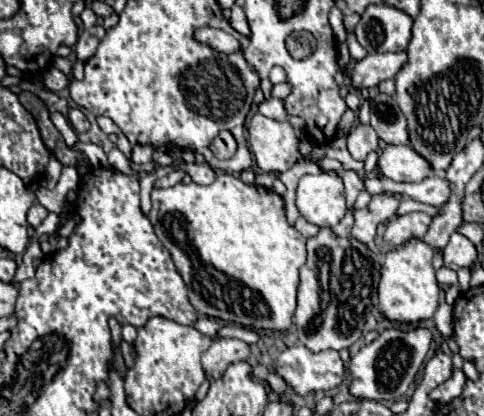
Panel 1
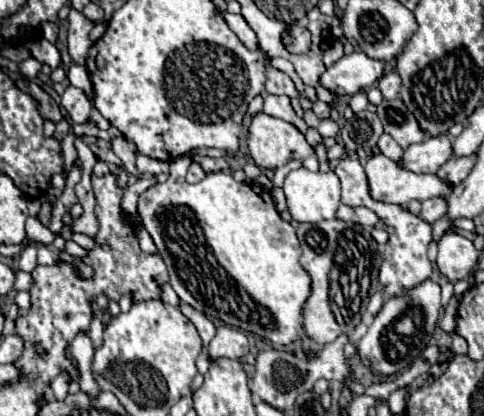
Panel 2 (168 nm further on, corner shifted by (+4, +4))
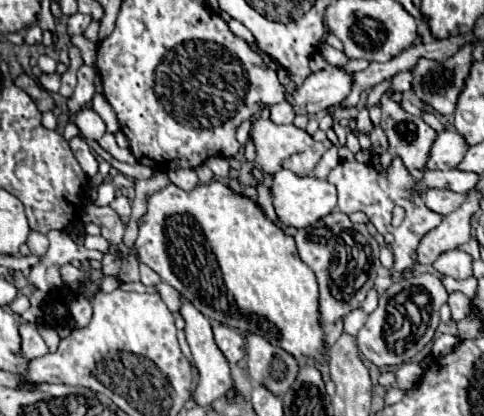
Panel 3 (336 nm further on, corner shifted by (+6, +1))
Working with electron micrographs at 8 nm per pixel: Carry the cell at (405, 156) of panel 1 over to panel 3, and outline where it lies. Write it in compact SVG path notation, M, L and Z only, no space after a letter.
M442 132L432 144L426 168L428 170L450 170L456 168L456 164L464 158L466 142L462 142L462 136L458 132Z

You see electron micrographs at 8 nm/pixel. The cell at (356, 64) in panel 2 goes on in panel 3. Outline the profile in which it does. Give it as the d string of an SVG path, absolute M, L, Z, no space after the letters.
M328 66L326 70L320 70L320 72L310 74L306 78L306 82L296 88L296 92L292 94L292 106L294 106L294 110L298 114L318 114L320 110L326 110L330 106L336 106L344 98L348 98L350 96L350 90L352 90L352 84L354 84L354 76L350 72L346 72L340 66Z

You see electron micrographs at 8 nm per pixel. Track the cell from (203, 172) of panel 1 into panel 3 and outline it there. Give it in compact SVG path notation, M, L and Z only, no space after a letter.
M188 168L188 170L170 170L168 178L170 178L170 182L174 182L182 190L192 190L200 182L192 168Z

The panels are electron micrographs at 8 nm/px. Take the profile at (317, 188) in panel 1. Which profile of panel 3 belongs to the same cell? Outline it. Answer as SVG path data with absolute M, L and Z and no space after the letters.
M280 170L274 174L274 186L272 186L272 198L278 218L286 226L294 228L306 228L320 218L328 216L336 208L336 190L328 180L320 180L316 176L298 176L292 170Z

